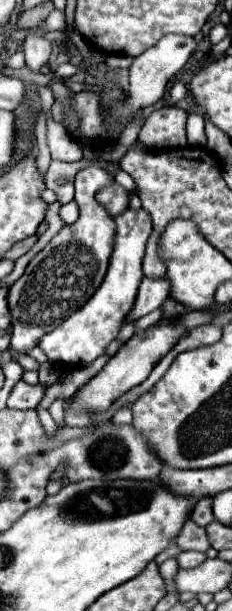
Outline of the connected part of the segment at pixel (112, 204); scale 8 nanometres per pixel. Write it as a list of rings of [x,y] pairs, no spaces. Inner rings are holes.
[[[114,182],[114,186],[108,186],[108,188],[100,190],[100,194],[96,198],[98,198],[100,204],[106,206],[106,210],[112,216],[116,216],[116,214],[120,214],[122,210],[128,208],[128,194],[116,182]]]

